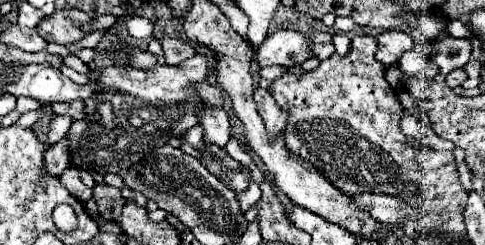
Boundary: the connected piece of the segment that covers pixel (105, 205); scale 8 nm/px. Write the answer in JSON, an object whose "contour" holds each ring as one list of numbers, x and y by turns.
{"contour":[[95,183,93,185,93,201,99,207,99,213,107,221,119,219,119,209,123,209,123,195,119,189,107,185,107,183]]}

